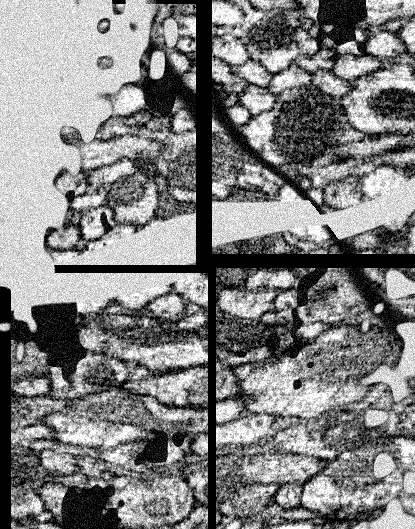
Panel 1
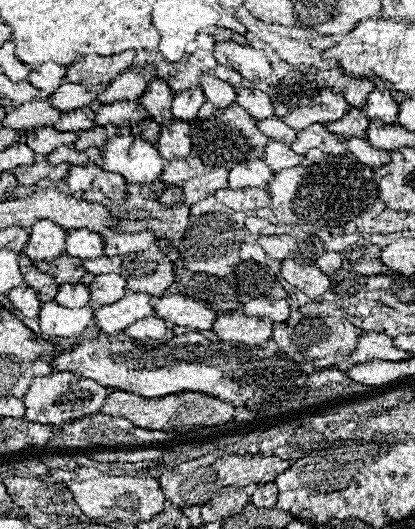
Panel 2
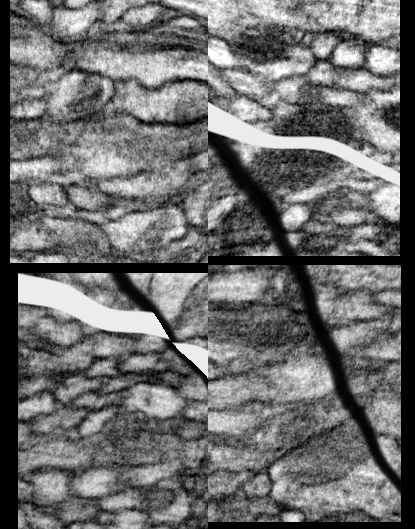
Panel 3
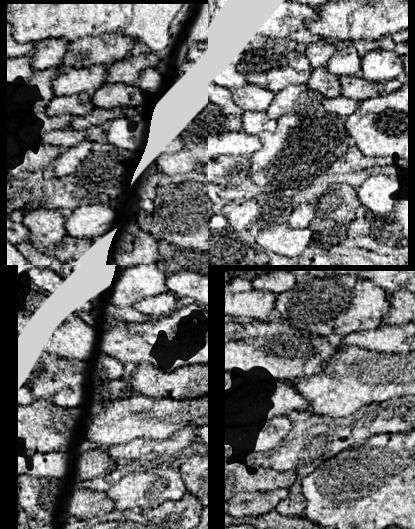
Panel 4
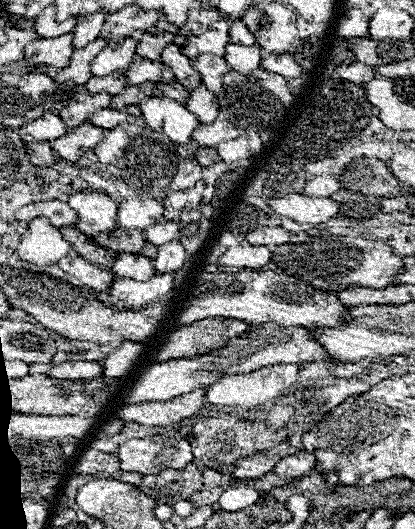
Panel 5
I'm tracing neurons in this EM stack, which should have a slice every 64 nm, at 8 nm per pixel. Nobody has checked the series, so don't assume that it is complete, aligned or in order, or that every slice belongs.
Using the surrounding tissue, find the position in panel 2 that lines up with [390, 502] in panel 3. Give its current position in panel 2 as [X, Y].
[391, 514]

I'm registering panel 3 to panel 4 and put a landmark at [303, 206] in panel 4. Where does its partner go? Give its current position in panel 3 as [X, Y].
[296, 207]

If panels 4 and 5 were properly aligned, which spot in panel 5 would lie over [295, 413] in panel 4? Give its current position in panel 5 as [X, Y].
[295, 360]

